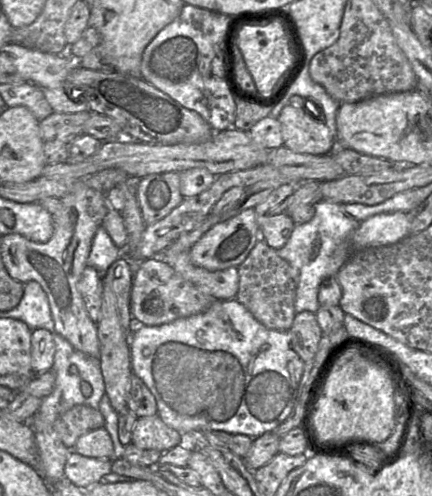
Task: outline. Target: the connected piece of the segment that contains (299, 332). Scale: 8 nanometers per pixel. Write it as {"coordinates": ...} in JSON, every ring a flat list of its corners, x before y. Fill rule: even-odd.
{"coordinates":[[309,311,296,314,289,332,291,347,301,360,303,362,312,360,322,337,316,314]]}

